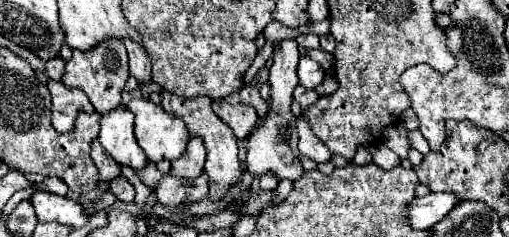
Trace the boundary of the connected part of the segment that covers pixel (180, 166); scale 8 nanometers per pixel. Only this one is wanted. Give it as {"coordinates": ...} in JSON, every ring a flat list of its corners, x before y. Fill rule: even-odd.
{"coordinates":[[193,138,189,140,185,154,179,160,171,162,171,174,193,180,203,172,203,164,205,164,205,146,199,138]]}

